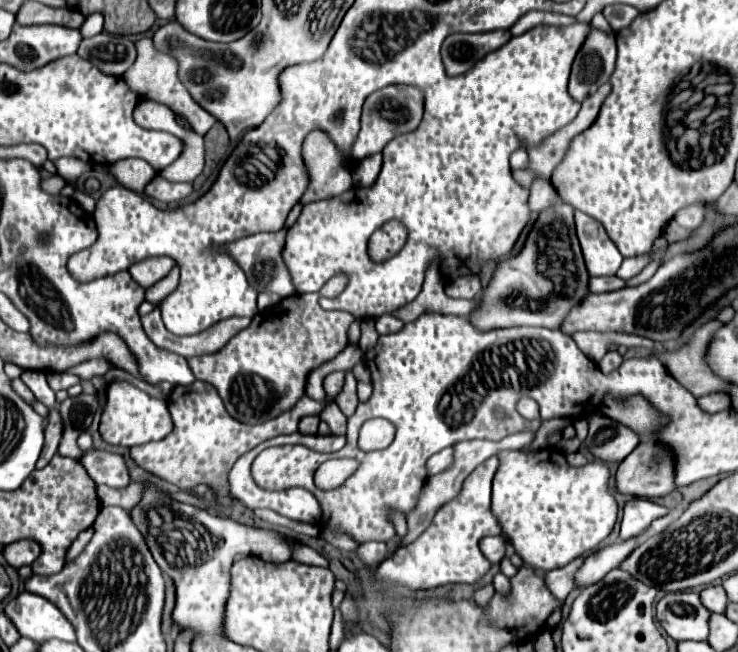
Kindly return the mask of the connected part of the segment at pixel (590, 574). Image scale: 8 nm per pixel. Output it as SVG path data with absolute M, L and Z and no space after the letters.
M638 538L626 540L626 542L616 542L608 548L600 548L594 554L584 558L584 564L576 570L574 574L574 584L580 588L592 586L594 582L600 582L602 576L606 576L610 570L618 568L620 562L634 550Z

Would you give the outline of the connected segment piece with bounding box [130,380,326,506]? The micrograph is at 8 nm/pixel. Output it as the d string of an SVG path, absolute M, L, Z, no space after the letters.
M196 380L190 386L174 386L174 390L170 392L168 408L170 408L170 414L174 420L174 430L158 442L148 442L148 444L130 448L132 460L138 466L142 466L144 470L176 484L178 488L180 488L180 484L192 484L192 486L210 484L212 490L218 492L218 500L222 502L222 506L228 506L230 492L228 492L226 478L228 478L228 470L232 468L232 464L244 452L252 450L260 442L280 436L280 434L296 432L300 418L310 416L310 414L318 416L326 408L326 404L312 400L310 396L304 394L290 410L282 412L278 418L250 426L250 424L242 424L242 422L234 420L226 412L214 386Z

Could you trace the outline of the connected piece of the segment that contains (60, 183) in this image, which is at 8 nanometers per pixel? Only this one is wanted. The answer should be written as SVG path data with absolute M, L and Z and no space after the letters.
M50 176L42 182L42 188L48 192L48 194L60 194L60 190L66 186L64 178L62 176Z

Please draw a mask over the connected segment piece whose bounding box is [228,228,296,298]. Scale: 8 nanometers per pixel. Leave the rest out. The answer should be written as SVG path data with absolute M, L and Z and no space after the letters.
M282 228L280 232L258 232L258 234L252 234L248 238L242 238L238 242L230 244L230 248L228 248L230 256L246 272L248 282L256 292L276 292L280 298L288 298L288 296L296 294L290 272L288 272L286 262L282 258L284 242L286 242L286 230Z

